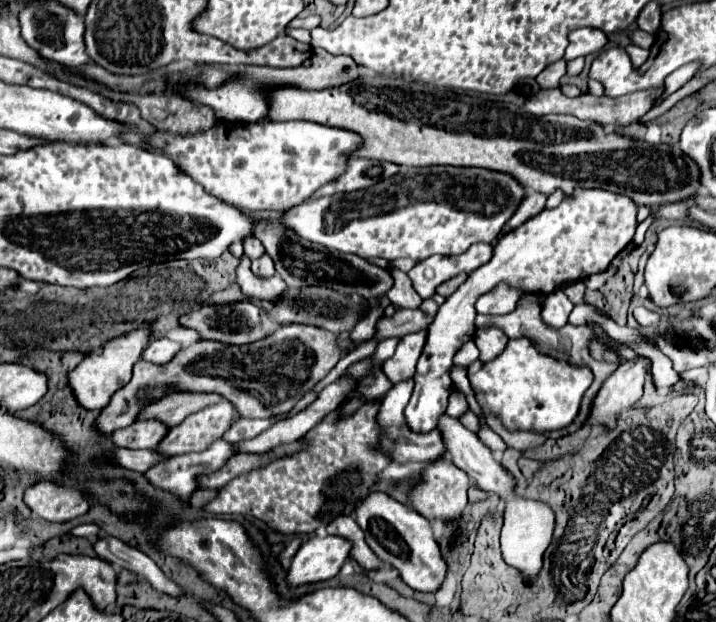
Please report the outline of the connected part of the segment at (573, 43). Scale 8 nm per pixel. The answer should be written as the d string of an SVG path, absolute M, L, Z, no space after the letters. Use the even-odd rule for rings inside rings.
M593 28L573 30L573 34L569 34L569 46L565 52L565 60L597 54L605 48L607 42L609 40L605 34L601 34L601 30L593 30Z

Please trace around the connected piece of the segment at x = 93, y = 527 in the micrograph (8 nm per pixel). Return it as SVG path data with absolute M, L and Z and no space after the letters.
M85 523L75 527L71 531L71 534L77 537L92 538L92 536L97 536L99 531L100 527L98 527L96 524Z

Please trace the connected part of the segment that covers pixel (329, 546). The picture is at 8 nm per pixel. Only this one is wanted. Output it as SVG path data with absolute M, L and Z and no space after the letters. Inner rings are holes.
M311 536L301 544L293 556L285 582L289 588L299 588L303 584L315 584L337 576L341 564L349 558L349 544L345 538L319 538Z

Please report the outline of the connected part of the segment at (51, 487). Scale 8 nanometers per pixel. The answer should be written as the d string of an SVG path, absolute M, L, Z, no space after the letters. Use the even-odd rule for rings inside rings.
M39 482L27 488L25 504L49 522L67 522L89 510L89 500L83 492L53 482Z

